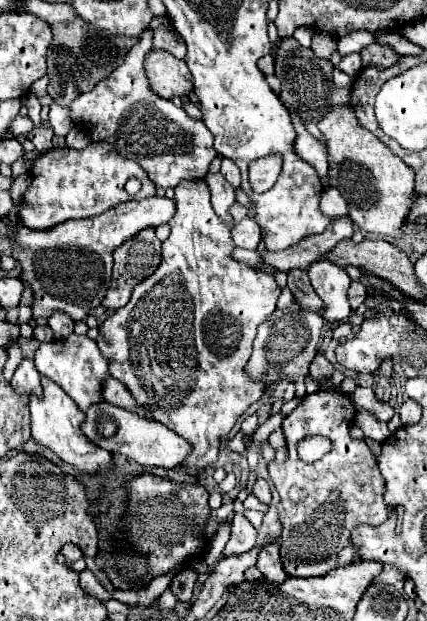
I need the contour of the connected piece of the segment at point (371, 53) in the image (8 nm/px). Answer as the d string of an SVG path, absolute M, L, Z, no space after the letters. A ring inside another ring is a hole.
M373 43L373 45L367 45L361 49L361 59L363 59L363 67L375 65L379 69L387 69L393 63L397 63L399 55L391 47L383 47L383 45Z

